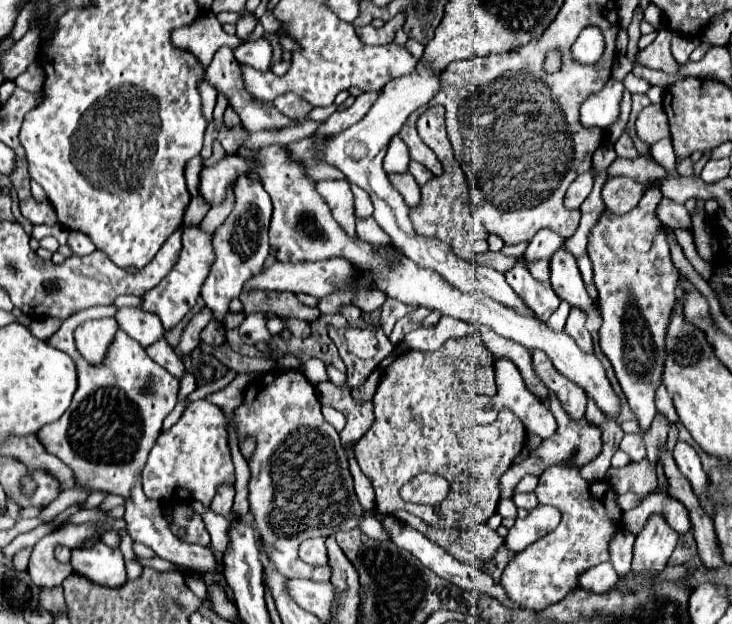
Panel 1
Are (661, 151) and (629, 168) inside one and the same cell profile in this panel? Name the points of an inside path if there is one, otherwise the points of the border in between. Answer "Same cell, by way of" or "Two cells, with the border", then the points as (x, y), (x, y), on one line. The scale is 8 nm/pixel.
Two cells, with the border (650, 157), (652, 157), (656, 162), (658, 162), (658, 164), (664, 166), (664, 168), (668, 171), (669, 176)

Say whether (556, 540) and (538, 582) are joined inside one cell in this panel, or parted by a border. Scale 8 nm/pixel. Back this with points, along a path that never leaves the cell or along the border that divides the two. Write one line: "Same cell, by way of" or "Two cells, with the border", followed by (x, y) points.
Same cell, by way of (547, 561)

